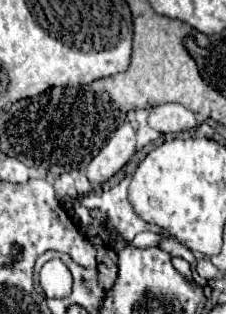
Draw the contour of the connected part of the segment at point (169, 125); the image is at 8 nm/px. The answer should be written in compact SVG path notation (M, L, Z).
M163 103L149 109L149 125L161 133L181 133L199 125L193 111L179 103Z

